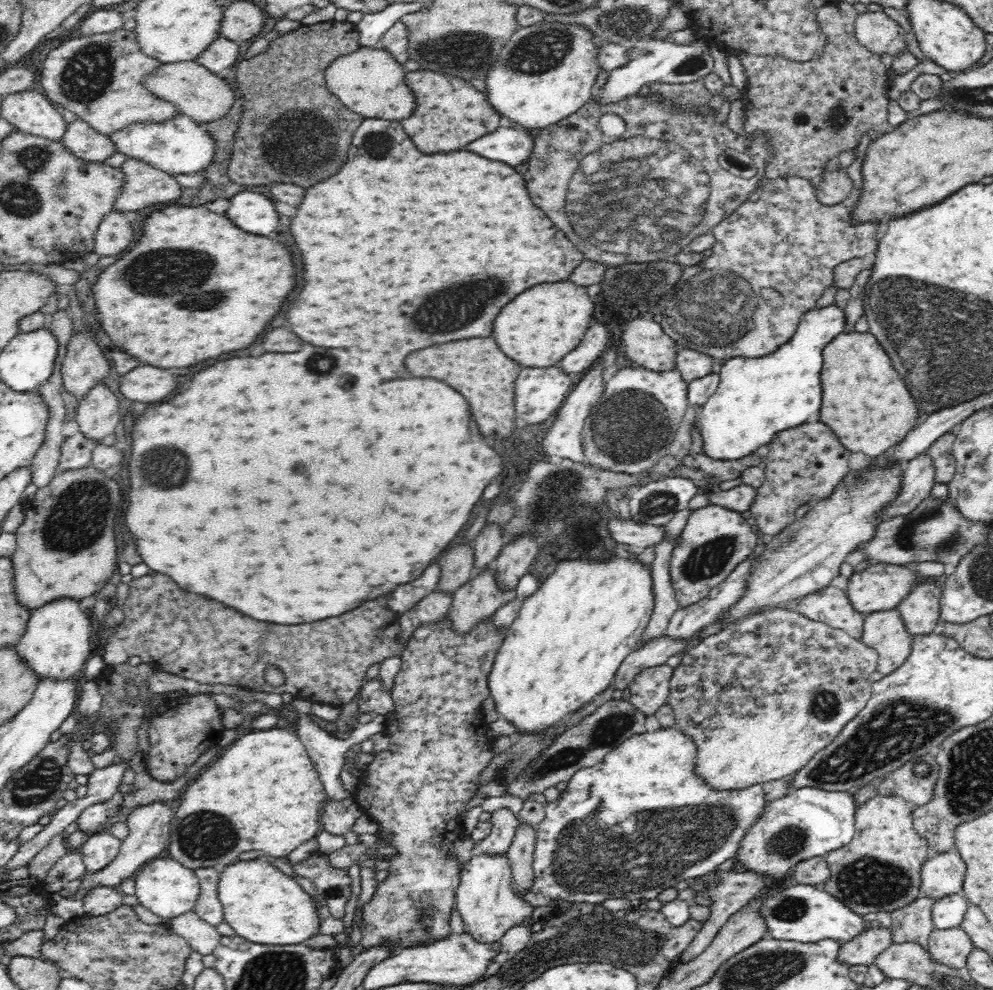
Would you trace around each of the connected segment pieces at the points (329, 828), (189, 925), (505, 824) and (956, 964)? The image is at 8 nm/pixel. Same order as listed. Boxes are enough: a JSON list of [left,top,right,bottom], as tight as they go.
[[320,798,363,836],[167,911,221,956],[473,808,518,856],[928,927,976,970]]

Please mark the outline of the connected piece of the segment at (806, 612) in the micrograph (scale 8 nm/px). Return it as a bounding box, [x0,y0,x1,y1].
[797,586,866,639]

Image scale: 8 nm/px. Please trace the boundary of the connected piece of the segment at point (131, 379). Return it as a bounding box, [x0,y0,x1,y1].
[120,366,176,404]

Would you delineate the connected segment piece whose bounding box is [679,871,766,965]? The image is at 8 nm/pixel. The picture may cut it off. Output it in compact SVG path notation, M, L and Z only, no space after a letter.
M735 871L721 872L719 874L721 878L720 883L712 887L707 893L706 896L710 896L714 902L709 906L712 912L710 917L704 921L704 926L700 929L700 934L692 940L692 944L680 954L679 965L690 964L694 958L697 958L706 950L706 947L710 946L714 941L714 938L717 936L720 928L728 922L728 919L736 914L736 912L742 910L755 896L758 896L765 887L766 876L760 874L759 872L750 872L745 871L742 873L736 873Z

